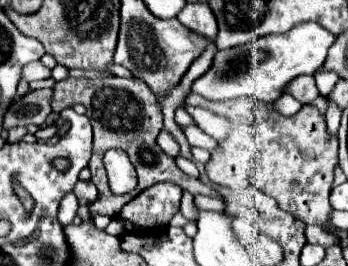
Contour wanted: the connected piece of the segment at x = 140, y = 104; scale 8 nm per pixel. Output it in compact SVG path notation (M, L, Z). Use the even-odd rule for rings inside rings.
M66 77L62 81L58 81L54 85L54 101L52 101L53 112L60 113L66 107L72 107L76 103L82 103L86 107L86 115L92 123L94 129L94 139L92 139L92 159L88 163L88 169L92 171L92 183L100 189L100 201L88 205L92 217L96 215L108 215L108 217L118 217L120 209L132 201L138 193L142 193L144 189L160 183L160 181L170 181L180 185L184 191L192 193L192 195L208 195L214 199L222 199L220 193L208 185L204 185L198 179L192 179L188 175L184 175L176 161L172 157L168 157L156 143L158 133L162 131L162 111L160 105L154 97L154 93L142 85L140 79L136 77L98 77L98 79L74 79L74 77ZM108 149L122 149L128 153L130 163L134 165L136 173L138 173L138 185L134 191L126 193L126 195L112 195L108 193L108 179L106 179L106 169L102 163L102 157Z

